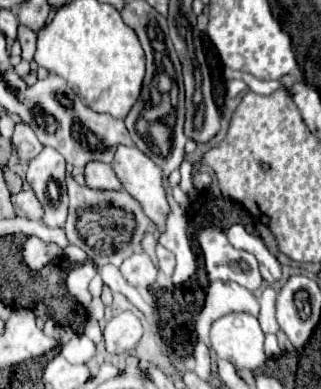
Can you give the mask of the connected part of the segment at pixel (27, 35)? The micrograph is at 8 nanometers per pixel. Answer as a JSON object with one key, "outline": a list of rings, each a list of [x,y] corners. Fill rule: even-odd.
{"outline":[[[18,25],[18,37],[16,41],[22,45],[22,59],[32,61],[36,51],[36,33],[24,25]]]}

